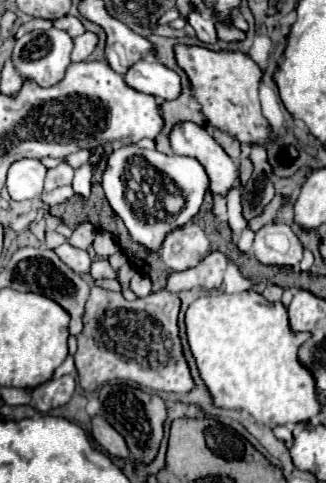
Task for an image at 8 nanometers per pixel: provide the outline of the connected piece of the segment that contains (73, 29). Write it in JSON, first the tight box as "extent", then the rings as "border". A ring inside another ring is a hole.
{"extent":[52,16,84,38],"border":[[[62,16],[62,18],[54,20],[52,24],[54,24],[58,30],[64,30],[64,32],[68,32],[72,38],[76,38],[76,36],[80,36],[80,34],[84,32],[84,26],[82,26],[82,22],[80,22],[78,18],[74,18],[74,16]]]}

